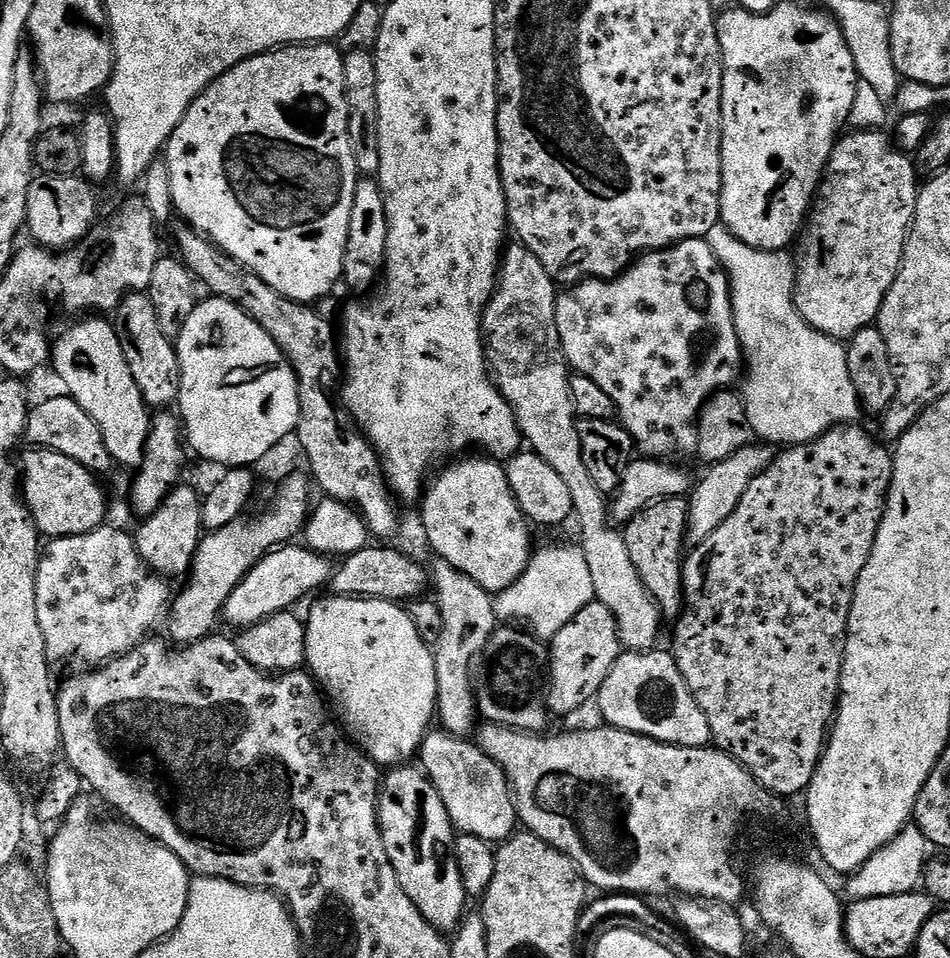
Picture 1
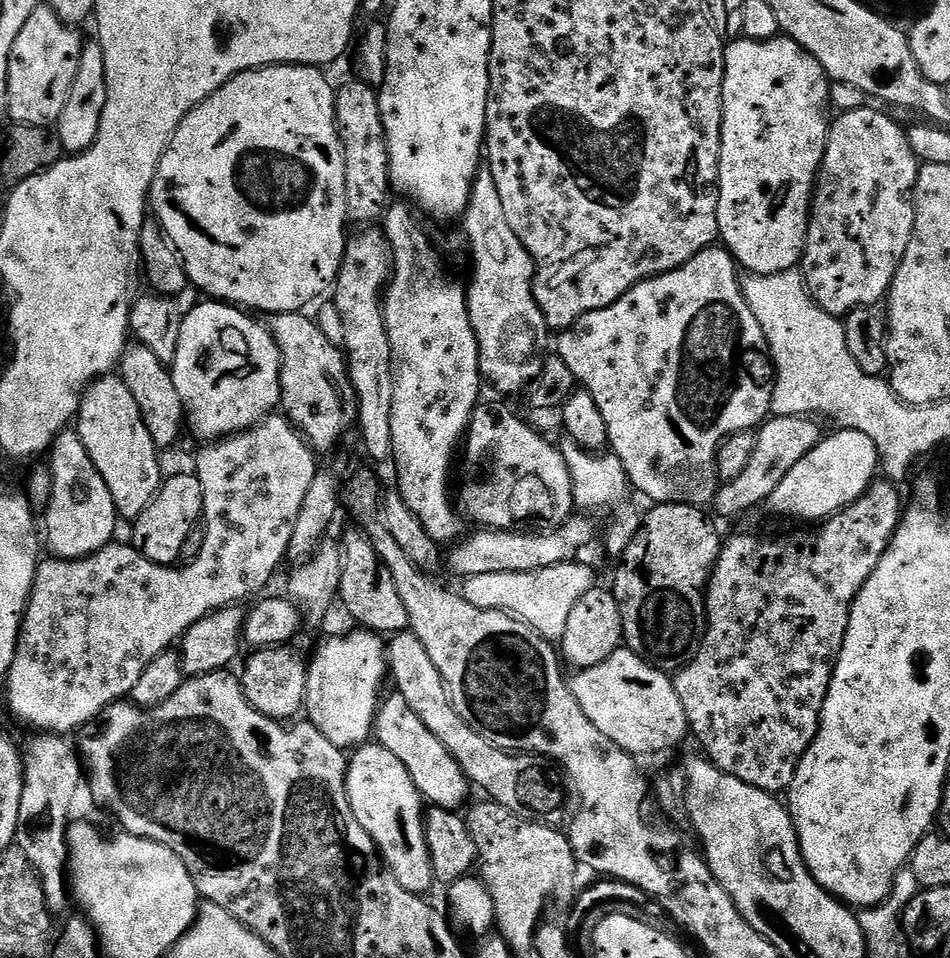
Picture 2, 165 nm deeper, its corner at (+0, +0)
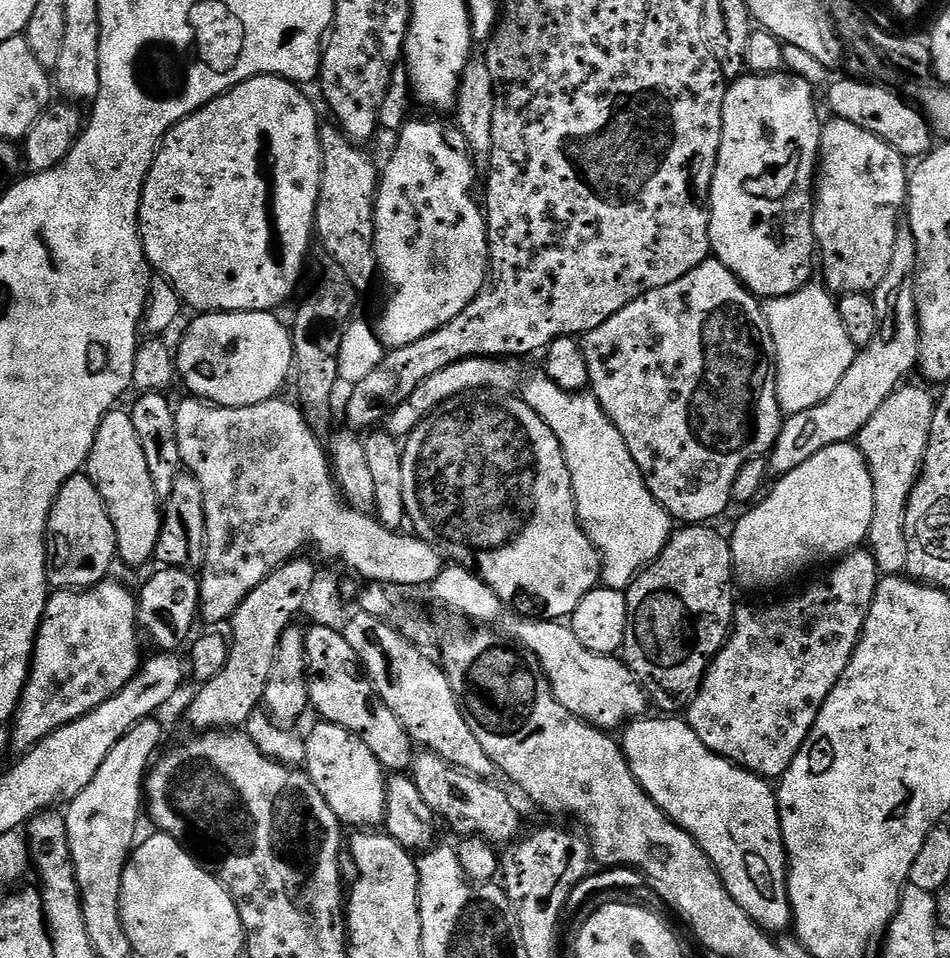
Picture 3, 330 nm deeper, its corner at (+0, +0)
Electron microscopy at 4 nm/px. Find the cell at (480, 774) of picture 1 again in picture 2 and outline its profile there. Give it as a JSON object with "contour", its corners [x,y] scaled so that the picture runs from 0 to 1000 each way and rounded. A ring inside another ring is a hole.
{"contour":[[[414,721],[412,725],[403,728],[396,744],[395,771],[406,783],[411,783],[411,787],[415,787],[415,791],[419,791],[423,800],[427,800],[436,820],[452,840],[477,846],[487,844],[494,838],[493,809],[465,779],[465,775],[461,775],[461,770],[457,770],[453,762],[448,762],[448,754],[444,754],[444,749],[440,749],[440,745],[432,741],[432,733],[427,733],[423,723]]]}

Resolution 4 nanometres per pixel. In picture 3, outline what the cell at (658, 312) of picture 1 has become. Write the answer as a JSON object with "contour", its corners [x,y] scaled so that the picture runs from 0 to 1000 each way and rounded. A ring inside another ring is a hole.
{"contour":[[[746,269],[740,271],[731,282],[726,282],[714,294],[705,294],[705,299],[697,299],[693,303],[684,303],[676,311],[663,315],[651,328],[646,328],[634,340],[616,347],[613,362],[617,370],[619,399],[622,412],[634,424],[634,428],[651,445],[659,466],[663,470],[663,478],[672,486],[684,516],[702,532],[708,544],[725,547],[745,547],[753,539],[761,537],[771,526],[771,508],[773,499],[777,499],[777,491],[791,480],[807,477],[817,463],[823,442],[821,421],[817,414],[817,386],[813,365],[813,351],[808,347],[808,337],[804,331],[801,314],[793,309],[760,272]]]}

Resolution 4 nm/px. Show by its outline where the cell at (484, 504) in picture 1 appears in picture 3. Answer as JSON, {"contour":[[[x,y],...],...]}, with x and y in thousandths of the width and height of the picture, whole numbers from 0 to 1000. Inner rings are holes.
{"contour":[[[455,123],[459,125],[434,125],[420,135],[421,143],[417,146],[417,156],[413,159],[413,164],[408,167],[408,172],[403,172],[400,182],[400,195],[396,198],[396,220],[392,223],[392,231],[396,237],[394,244],[394,276],[404,287],[406,295],[413,300],[413,306],[408,309],[408,314],[404,317],[404,323],[400,326],[400,335],[395,335],[394,341],[396,350],[400,352],[404,358],[405,364],[422,363],[432,357],[440,357],[440,353],[448,353],[448,349],[453,349],[457,344],[461,344],[469,336],[474,336],[482,328],[486,328],[486,324],[491,324],[491,319],[495,319],[495,315],[507,303],[511,291],[514,287],[514,232],[512,229],[511,218],[500,209],[501,205],[501,175],[497,172],[499,166],[498,160],[495,158],[491,144],[486,144],[484,135],[475,128],[466,129],[466,124]]]}

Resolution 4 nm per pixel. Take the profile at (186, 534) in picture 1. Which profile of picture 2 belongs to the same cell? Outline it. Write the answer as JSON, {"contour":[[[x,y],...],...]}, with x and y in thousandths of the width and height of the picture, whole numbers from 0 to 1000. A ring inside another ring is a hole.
{"contour":[[[205,495],[181,497],[172,502],[164,519],[154,528],[147,540],[138,548],[139,571],[145,573],[158,587],[181,591],[189,585],[196,562],[212,546],[217,527],[213,520],[213,503]]]}

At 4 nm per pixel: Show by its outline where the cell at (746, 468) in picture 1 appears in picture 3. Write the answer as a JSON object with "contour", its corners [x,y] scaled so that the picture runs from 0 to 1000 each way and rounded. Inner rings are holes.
{"contour":[[[954,236],[944,237],[937,282],[918,309],[920,324],[924,324],[920,353],[902,366],[899,378],[895,378],[895,386],[886,390],[886,399],[882,399],[874,415],[853,428],[829,434],[822,442],[817,463],[807,477],[808,487],[818,498],[844,486],[848,478],[857,478],[857,474],[861,474],[861,470],[869,470],[869,466],[900,460],[907,445],[924,432],[928,420],[933,420],[933,415],[937,415],[937,411],[941,411],[949,399],[959,394],[956,391],[968,379],[968,337],[964,331],[965,283],[962,244]]]}

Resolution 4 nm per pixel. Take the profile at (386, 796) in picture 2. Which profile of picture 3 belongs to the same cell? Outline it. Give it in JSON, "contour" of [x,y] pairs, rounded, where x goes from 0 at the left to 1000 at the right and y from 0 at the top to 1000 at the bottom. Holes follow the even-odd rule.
{"contour":[[[333,754],[321,771],[322,789],[319,801],[337,830],[346,838],[359,861],[387,866],[403,861],[406,846],[406,804],[398,791],[368,762],[355,756]]]}

